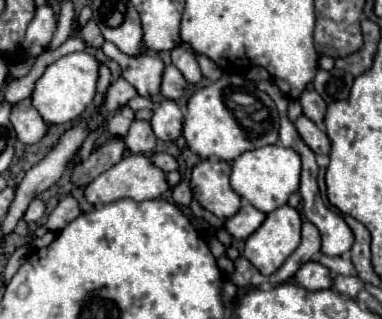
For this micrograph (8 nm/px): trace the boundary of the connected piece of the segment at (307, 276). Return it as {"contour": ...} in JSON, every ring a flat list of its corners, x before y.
{"contour":[[317,261,303,263,295,275,295,281,309,291,329,289,333,285,329,269]]}

